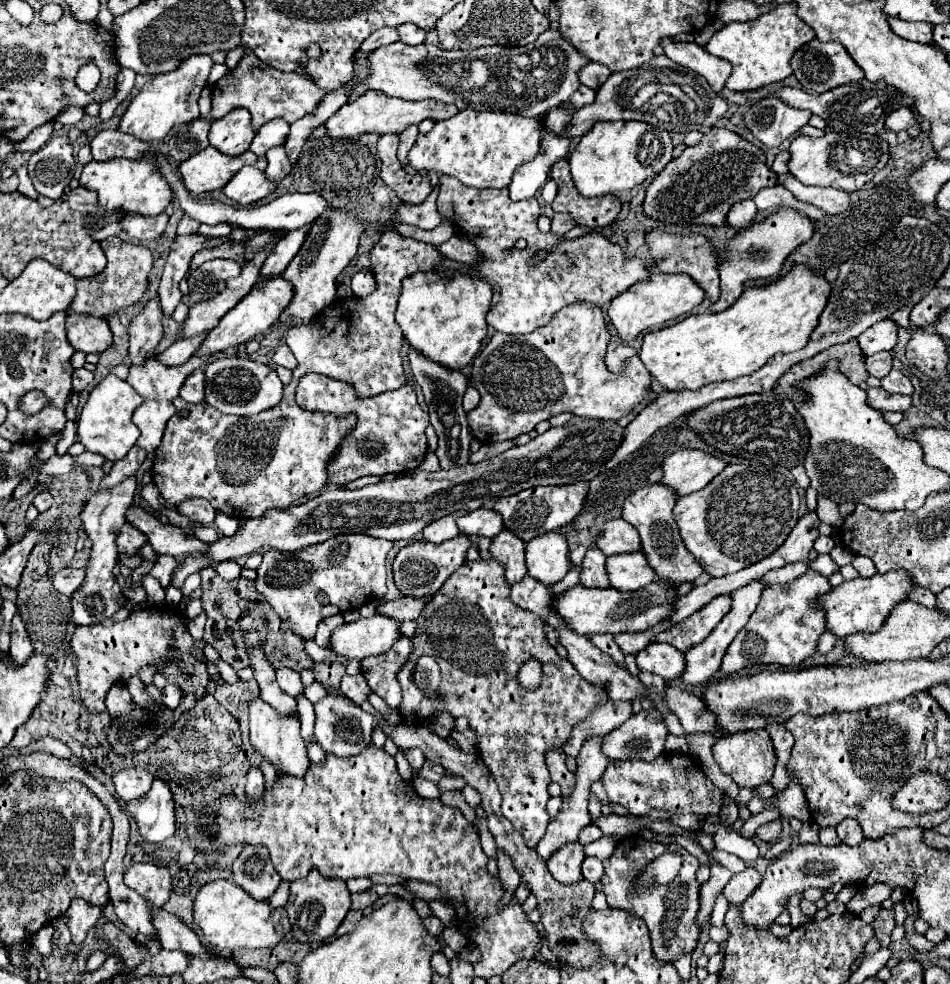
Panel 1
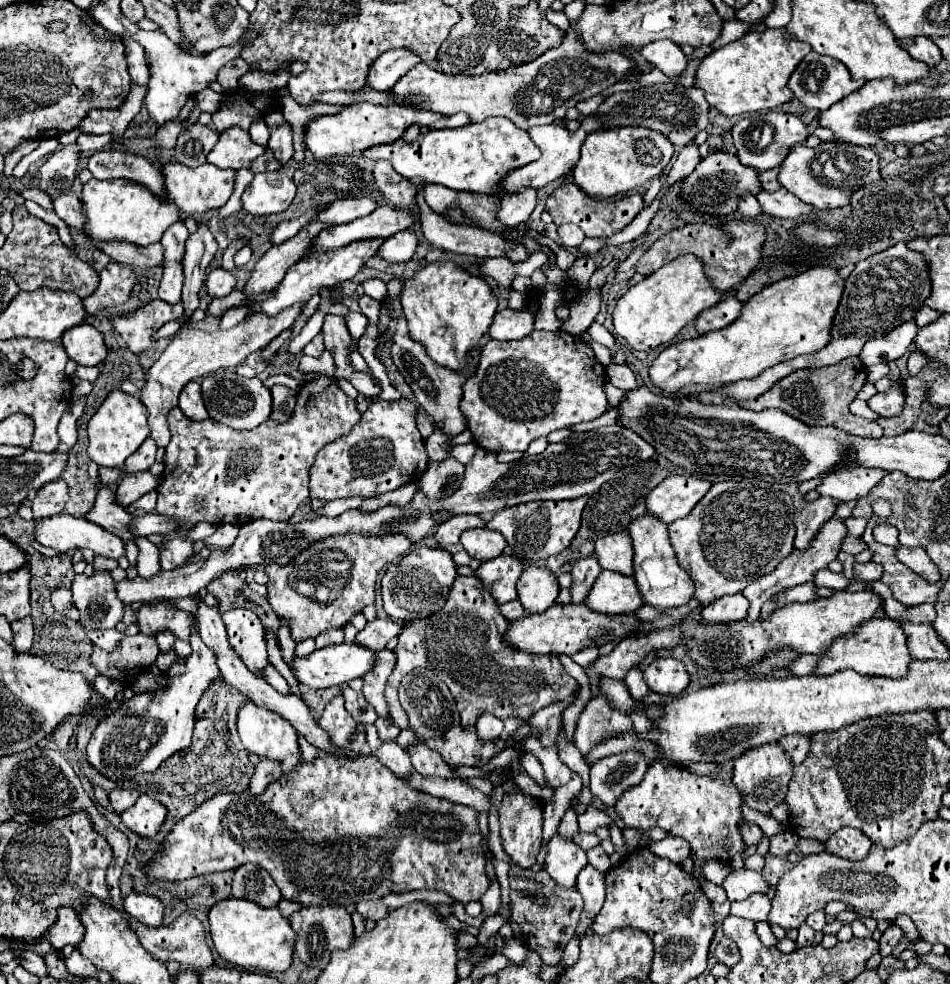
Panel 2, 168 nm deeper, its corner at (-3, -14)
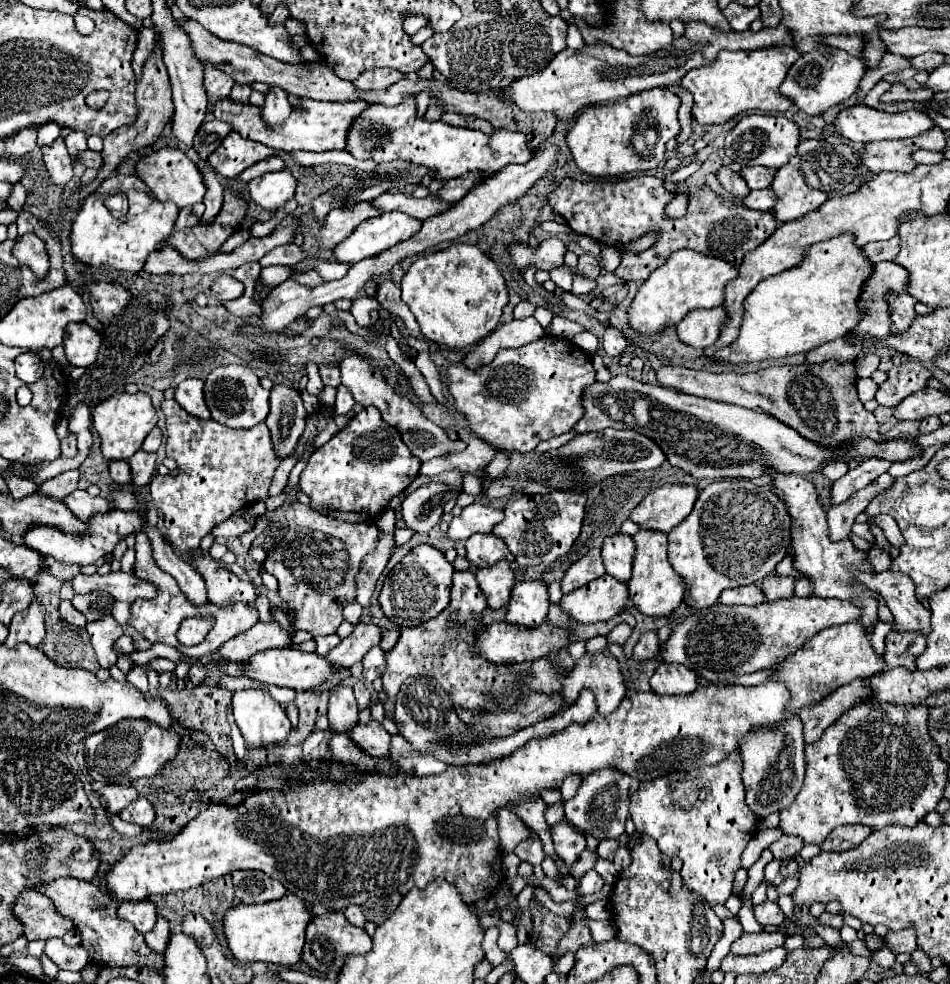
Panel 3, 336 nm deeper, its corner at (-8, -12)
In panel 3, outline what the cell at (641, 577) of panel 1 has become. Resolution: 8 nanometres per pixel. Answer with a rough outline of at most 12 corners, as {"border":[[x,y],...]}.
{"border":[[608,574],[564,594],[560,608],[580,624],[606,622],[628,602]]}

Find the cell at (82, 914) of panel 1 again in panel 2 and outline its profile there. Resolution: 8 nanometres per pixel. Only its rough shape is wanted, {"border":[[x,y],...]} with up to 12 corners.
{"border":[[73,908],[59,918],[45,938],[55,950],[79,946],[83,922]]}

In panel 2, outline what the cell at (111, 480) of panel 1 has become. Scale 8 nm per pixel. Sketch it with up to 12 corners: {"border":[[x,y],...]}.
{"border":[[147,438],[123,466],[123,474],[149,470],[157,446]]}

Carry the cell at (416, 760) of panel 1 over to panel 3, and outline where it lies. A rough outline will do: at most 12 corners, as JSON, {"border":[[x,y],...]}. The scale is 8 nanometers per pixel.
{"border":[[376,720],[346,734],[374,758],[388,756],[390,734]]}

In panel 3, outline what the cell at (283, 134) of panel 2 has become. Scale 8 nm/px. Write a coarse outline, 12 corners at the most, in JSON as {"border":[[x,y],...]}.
{"border":[[282,88],[266,92],[262,114],[270,126],[282,124],[292,112]]}

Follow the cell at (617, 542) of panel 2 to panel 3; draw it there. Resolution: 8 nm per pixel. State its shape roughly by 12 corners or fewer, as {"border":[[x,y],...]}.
{"border":[[614,534],[604,540],[606,574],[628,582],[634,540]]}

